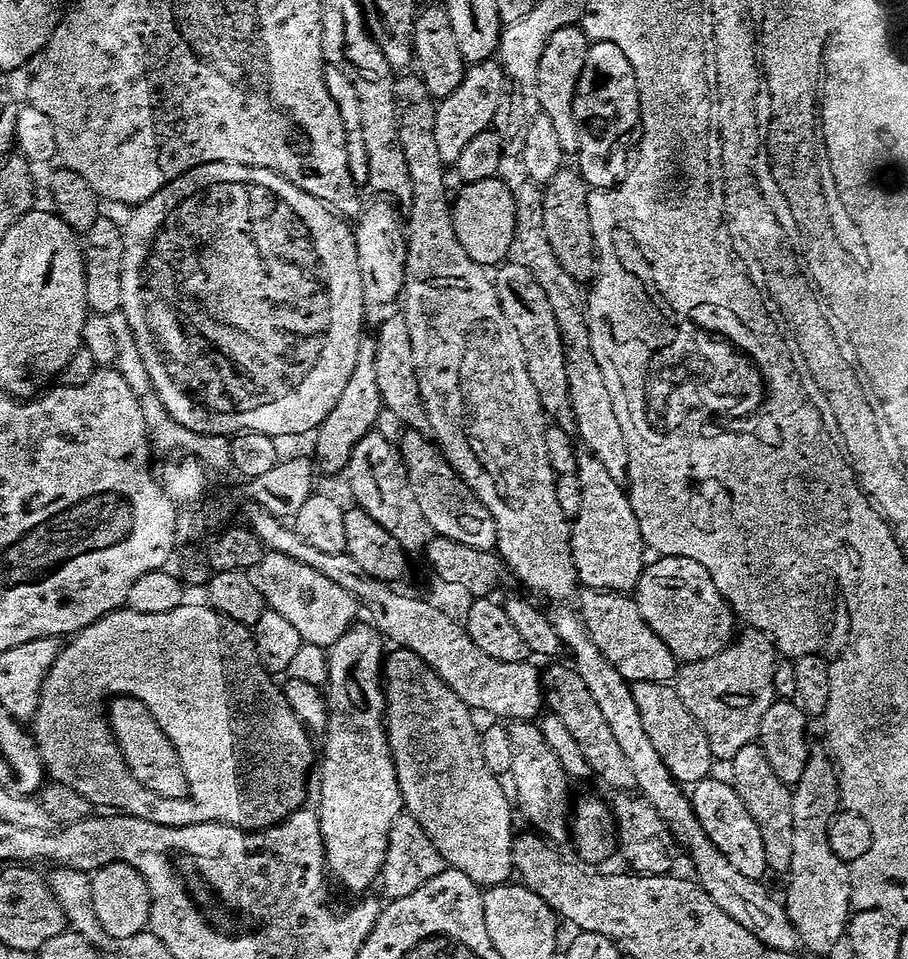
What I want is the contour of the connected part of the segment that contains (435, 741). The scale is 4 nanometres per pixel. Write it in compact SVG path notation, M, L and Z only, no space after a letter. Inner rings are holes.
M393 647L391 651L387 653L384 662L384 676L386 677L386 723L388 725L388 741L390 742L390 750L392 751L394 766L398 774L398 786L400 787L400 793L404 799L403 811L407 813L407 815L413 816L418 822L418 826L422 826L422 830L430 838L430 842L434 842L438 854L442 854L442 858L447 867L462 870L462 874L466 874L466 878L470 878L474 883L481 886L505 883L514 872L512 867L512 837L514 835L514 829L512 829L512 812L514 816L514 804L506 788L506 793L504 793L504 788L500 785L501 777L497 775L497 773L491 772L482 758L480 732L478 731L478 727L476 728L475 722L472 721L473 713L469 707L456 697L443 681L432 672L431 668L425 667L422 658L420 658L418 654L412 653L410 649Z

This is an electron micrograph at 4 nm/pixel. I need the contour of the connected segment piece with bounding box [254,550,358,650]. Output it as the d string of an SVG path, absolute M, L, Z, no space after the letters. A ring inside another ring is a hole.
M268 550L254 569L254 579L264 595L265 605L271 611L282 614L282 618L287 618L294 625L294 630L298 630L303 643L327 650L353 623L352 611L358 608L354 597L338 583L306 566L305 562Z

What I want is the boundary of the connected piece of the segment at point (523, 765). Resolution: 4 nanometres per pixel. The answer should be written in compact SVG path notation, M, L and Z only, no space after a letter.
M514 720L507 725L507 729L511 747L510 779L513 788L511 791L514 793L514 804L519 815L521 812L528 819L527 827L535 830L545 840L567 841L570 836L570 800L568 804L570 777L562 770L562 762L558 762L558 754L550 750L539 723Z

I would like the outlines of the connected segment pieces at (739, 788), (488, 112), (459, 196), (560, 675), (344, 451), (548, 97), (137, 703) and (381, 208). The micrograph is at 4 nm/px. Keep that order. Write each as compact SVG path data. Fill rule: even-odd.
M753 742L742 746L738 754L734 754L730 761L732 789L742 798L742 806L750 810L750 818L754 818L758 826L758 834L762 834L762 846L766 846L766 862L774 873L787 873L790 866L792 847L794 847L794 810L792 809L792 788L774 774L770 761L759 743Z
M499 59L479 60L477 64L468 64L464 77L458 87L449 96L436 104L434 114L434 142L438 145L438 154L446 166L455 165L458 154L477 134L489 131L493 120L501 111L506 100L506 77Z
M500 178L470 182L455 193L450 207L454 234L458 234L462 250L466 250L474 262L496 266L509 259L508 251L513 251L516 239L516 198L509 185L507 188Z
M560 662L549 663L552 665L548 669L545 667L542 672L542 696L547 707L554 714L558 714L566 730L570 730L570 735L581 747L586 762L590 762L590 770L595 779L598 778L602 783L609 784L616 792L635 789L634 769L626 759L626 753L614 739L614 733L610 731L610 725L606 723L604 715L594 702L594 697L590 695L586 682L582 682L582 674L578 674L578 670L571 663L556 663Z
M361 339L354 368L350 370L350 378L347 379L342 394L338 394L336 404L326 414L319 427L315 429L316 460L320 463L320 468L324 472L343 473L355 443L375 429L382 407L376 375L376 346L377 341L375 339Z
M579 23L567 24L554 30L554 34L550 34L550 42L546 42L546 50L542 50L542 62L538 62L534 96L535 99L540 99L539 107L554 122L558 129L558 138L565 146L575 145L578 140L576 116L572 112L572 107L589 43L587 31Z
M131 694L113 695L106 704L106 719L111 739L116 741L130 774L134 774L134 778L138 778L146 790L154 790L156 796L170 796L187 789L186 774L180 765L178 750L174 750L170 738L141 700Z
M376 198L373 204L368 204L361 210L356 224L354 220L358 274L362 274L362 294L369 309L392 304L395 300L397 303L404 290L408 234L402 212L399 212L391 202L393 203L388 198Z

